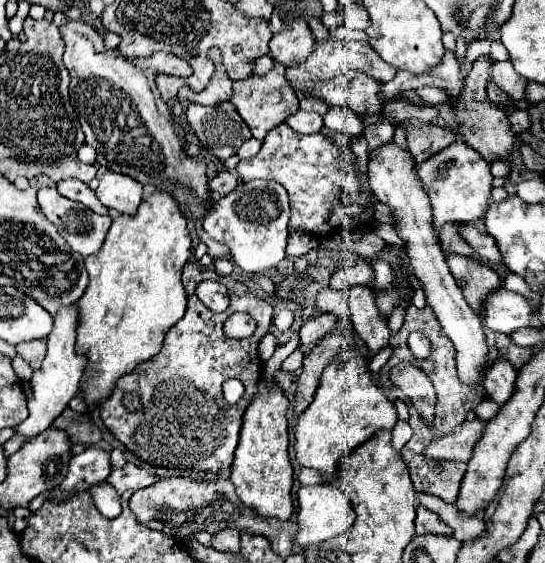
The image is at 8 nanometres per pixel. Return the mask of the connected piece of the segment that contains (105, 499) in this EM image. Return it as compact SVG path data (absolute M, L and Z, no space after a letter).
M108 483L94 485L94 489L90 489L90 493L94 497L98 511L104 517L118 517L120 515L120 497L116 491L112 491L112 487Z

